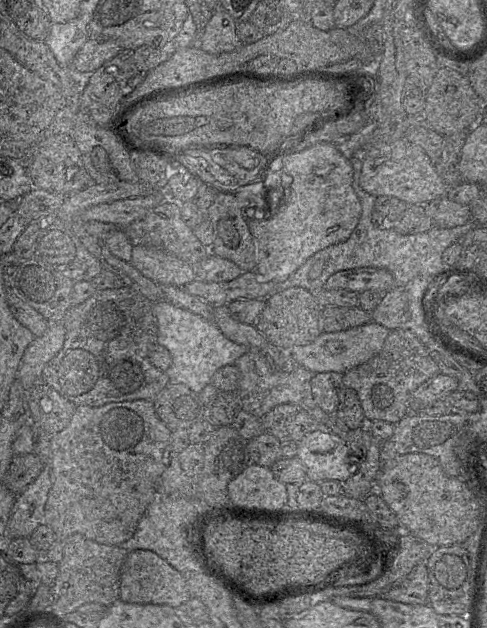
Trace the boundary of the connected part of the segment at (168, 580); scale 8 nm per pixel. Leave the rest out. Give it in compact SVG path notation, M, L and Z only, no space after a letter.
M150 550L128 552L121 567L120 600L126 603L168 605L180 608L190 599L185 575Z

